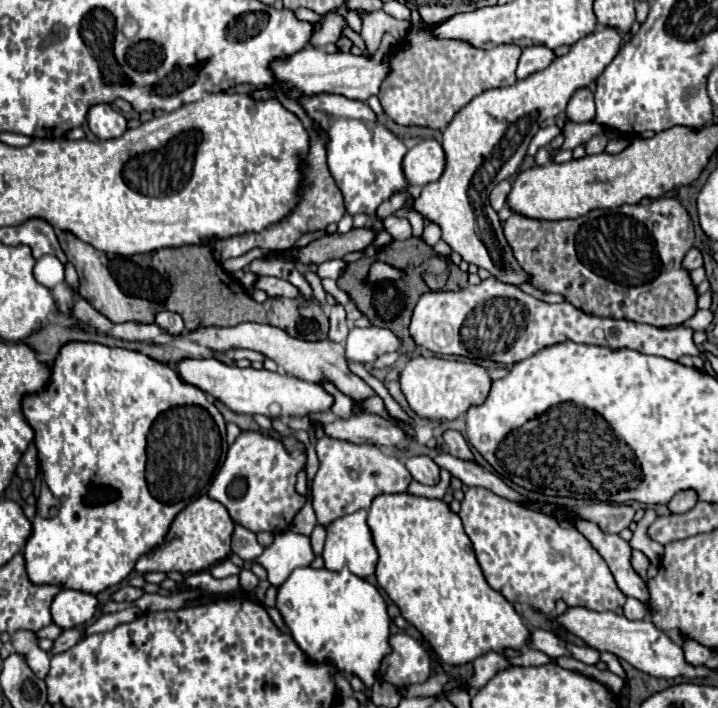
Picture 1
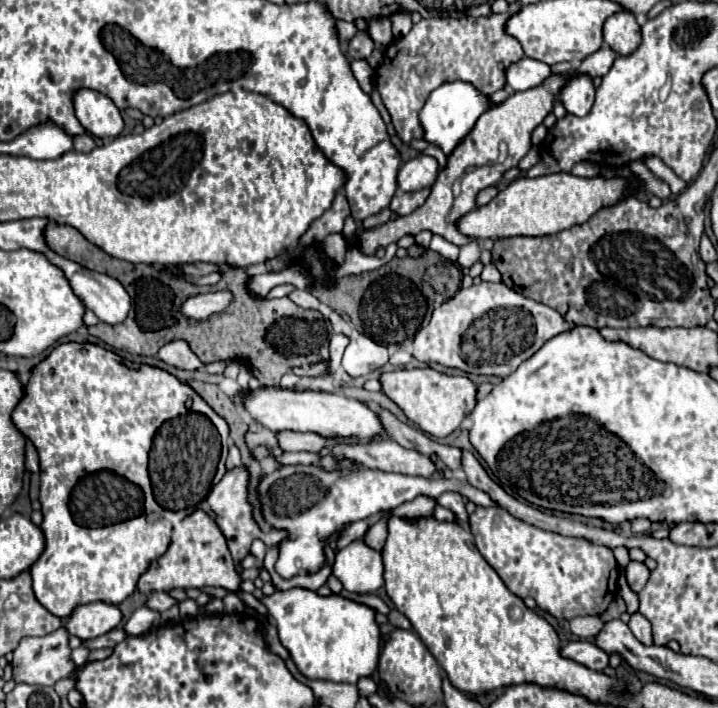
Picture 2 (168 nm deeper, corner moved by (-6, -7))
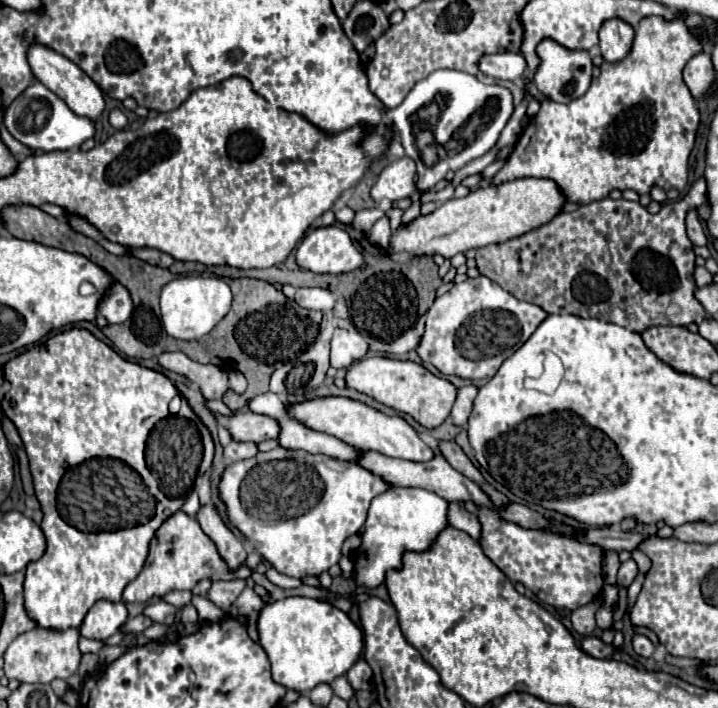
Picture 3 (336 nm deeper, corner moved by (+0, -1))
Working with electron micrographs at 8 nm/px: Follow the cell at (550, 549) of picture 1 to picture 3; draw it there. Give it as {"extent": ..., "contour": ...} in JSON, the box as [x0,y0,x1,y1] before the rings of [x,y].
{"extent":[477,507,605,609],"contour":[[[477,507],[483,533],[479,545],[483,553],[517,585],[525,585],[535,597],[547,605],[561,609],[579,609],[595,601],[605,585],[603,577],[603,549],[599,545],[587,545],[577,539],[553,533],[527,529],[513,521],[505,521],[493,507]]]}

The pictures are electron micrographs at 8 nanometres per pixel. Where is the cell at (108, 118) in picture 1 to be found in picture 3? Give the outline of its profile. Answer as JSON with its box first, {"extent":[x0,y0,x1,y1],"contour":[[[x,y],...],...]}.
{"extent":[29,45,105,121],"contour":[[[33,45],[29,49],[29,65],[31,65],[31,71],[33,75],[47,87],[51,89],[55,95],[59,95],[73,113],[81,115],[81,117],[87,117],[91,121],[97,121],[101,119],[103,111],[105,111],[105,99],[103,99],[103,93],[101,89],[73,63],[69,61],[67,57],[55,53],[53,49],[47,49],[43,45]]]}

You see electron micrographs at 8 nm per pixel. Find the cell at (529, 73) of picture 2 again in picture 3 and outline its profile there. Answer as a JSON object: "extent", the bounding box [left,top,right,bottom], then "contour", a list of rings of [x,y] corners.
{"extent":[479,53,527,81],"contour":[[[495,53],[481,57],[479,69],[483,75],[489,75],[493,79],[517,81],[523,77],[527,69],[527,61],[519,53]]]}

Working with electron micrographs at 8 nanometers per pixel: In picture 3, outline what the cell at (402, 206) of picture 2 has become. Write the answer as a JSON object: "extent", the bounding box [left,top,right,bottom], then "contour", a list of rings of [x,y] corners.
{"extent":[383,69,513,193],"contour":[[[439,69],[431,73],[429,77],[415,83],[415,87],[409,91],[405,101],[395,109],[385,108],[383,121],[393,121],[403,137],[401,143],[405,147],[405,153],[417,163],[417,191],[425,193],[431,191],[449,169],[457,171],[465,163],[485,155],[499,139],[501,129],[505,127],[509,115],[513,111],[513,97],[509,89],[485,83],[469,73],[453,71],[453,69]]]}

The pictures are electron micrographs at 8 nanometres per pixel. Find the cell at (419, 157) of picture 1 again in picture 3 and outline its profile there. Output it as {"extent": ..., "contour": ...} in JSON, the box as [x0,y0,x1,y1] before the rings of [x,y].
{"extent":[371,157,415,201],"contour":[[[401,157],[391,161],[379,175],[371,189],[371,197],[379,201],[397,201],[409,197],[415,191],[415,161],[411,157]]]}

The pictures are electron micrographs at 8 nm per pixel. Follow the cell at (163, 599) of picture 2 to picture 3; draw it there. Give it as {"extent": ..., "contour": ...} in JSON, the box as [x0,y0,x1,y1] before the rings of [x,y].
{"extent":[161,591,191,607],"contour":[[[171,591],[167,595],[161,597],[163,601],[167,601],[169,605],[175,605],[175,607],[183,607],[191,601],[191,591]]]}

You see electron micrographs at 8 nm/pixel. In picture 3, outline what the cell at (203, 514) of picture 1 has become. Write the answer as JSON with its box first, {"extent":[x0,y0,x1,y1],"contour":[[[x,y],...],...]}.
{"extent":[123,511,251,601],"contour":[[[177,511],[157,529],[151,541],[149,561],[145,561],[143,571],[125,587],[123,601],[149,601],[153,597],[163,597],[173,589],[193,589],[201,579],[233,581],[247,579],[249,575],[251,575],[249,567],[227,569],[227,563],[223,561],[223,557],[219,557],[215,543],[203,533],[197,519],[189,517],[183,511]]]}

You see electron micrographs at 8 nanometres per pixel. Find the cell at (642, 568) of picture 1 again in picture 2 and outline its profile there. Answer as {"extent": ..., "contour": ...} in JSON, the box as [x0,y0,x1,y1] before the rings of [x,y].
{"extent":[623,561,649,593],"contour":[[[631,561],[631,563],[625,567],[623,573],[625,573],[625,579],[627,579],[629,587],[631,587],[635,593],[639,593],[639,591],[645,587],[647,579],[649,579],[649,569],[647,569],[643,563],[637,563],[637,561]]]}

